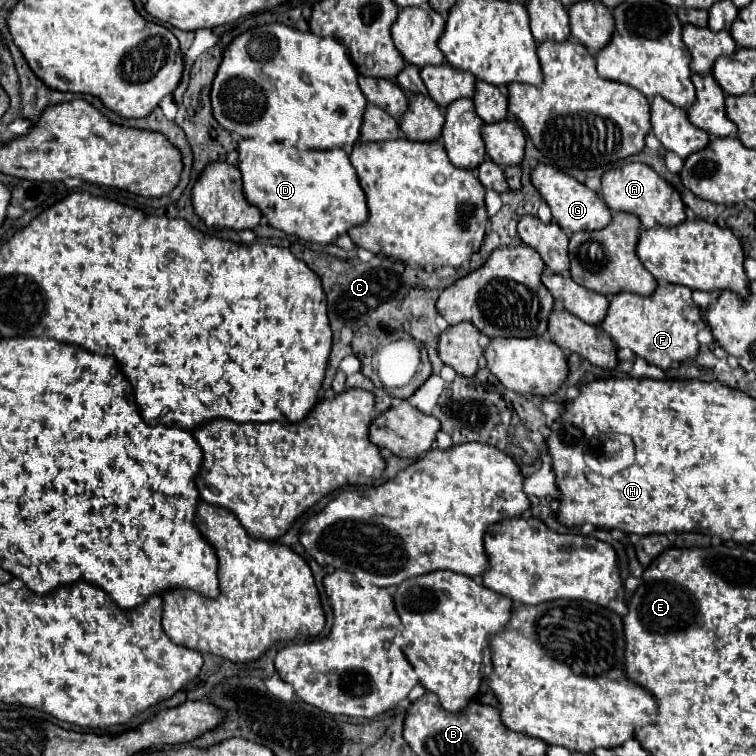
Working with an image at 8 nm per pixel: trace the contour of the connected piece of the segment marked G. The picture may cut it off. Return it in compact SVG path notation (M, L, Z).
M539 163L533 171L531 171L531 183L533 187L541 193L541 197L545 199L545 203L551 209L553 219L559 223L559 227L565 233L575 233L575 231L593 231L593 229L603 229L605 225L609 225L611 221L611 211L607 209L607 205L601 201L599 193L591 191L589 187L585 187L583 183L579 183L577 179L573 179L571 175L565 175L561 171L557 171L551 165L543 165Z

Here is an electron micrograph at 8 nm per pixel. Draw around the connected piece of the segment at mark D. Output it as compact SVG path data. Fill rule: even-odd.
M251 137L237 141L237 169L241 171L243 193L251 205L257 205L261 213L269 219L269 225L281 229L289 235L297 235L313 243L333 243L339 235L345 235L351 227L367 221L365 193L357 181L357 173L349 161L345 149L297 149L285 143L269 141L265 137Z

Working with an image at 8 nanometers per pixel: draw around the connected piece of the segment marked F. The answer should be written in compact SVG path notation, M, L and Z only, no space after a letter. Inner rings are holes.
M659 285L649 297L617 293L609 301L609 311L601 321L601 329L611 335L617 347L629 347L637 357L661 369L667 369L673 361L697 355L699 327L705 327L701 311L691 299L691 289L683 289L683 285Z

